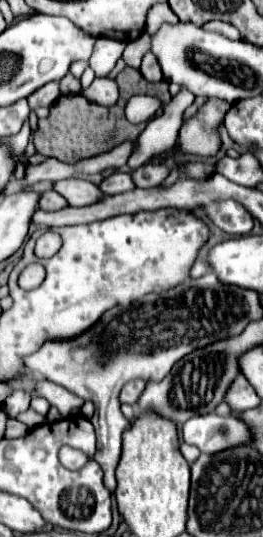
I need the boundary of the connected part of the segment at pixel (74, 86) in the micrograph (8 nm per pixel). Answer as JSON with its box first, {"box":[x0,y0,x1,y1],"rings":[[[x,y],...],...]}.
{"box":[59,74,81,96],"rings":[[[67,74],[59,80],[59,90],[63,96],[71,96],[71,94],[79,94],[81,92],[81,84],[79,78],[75,78],[73,74]]]}

